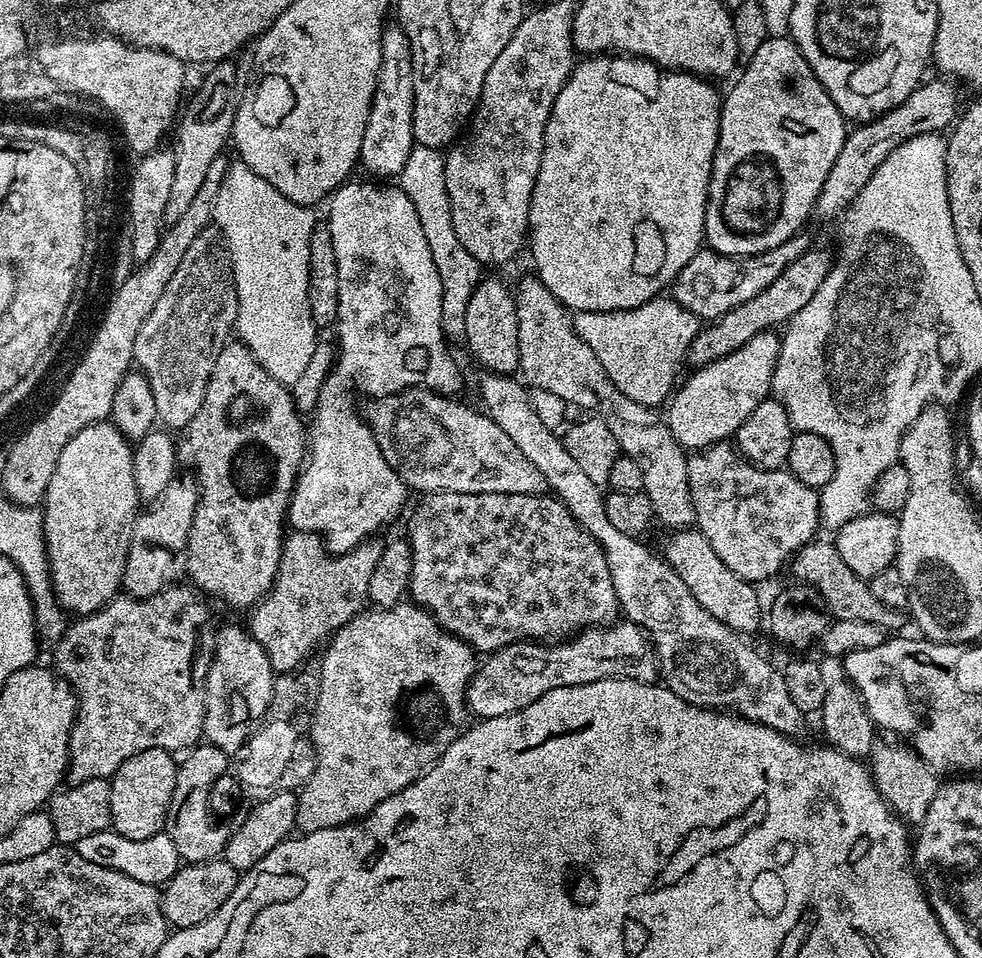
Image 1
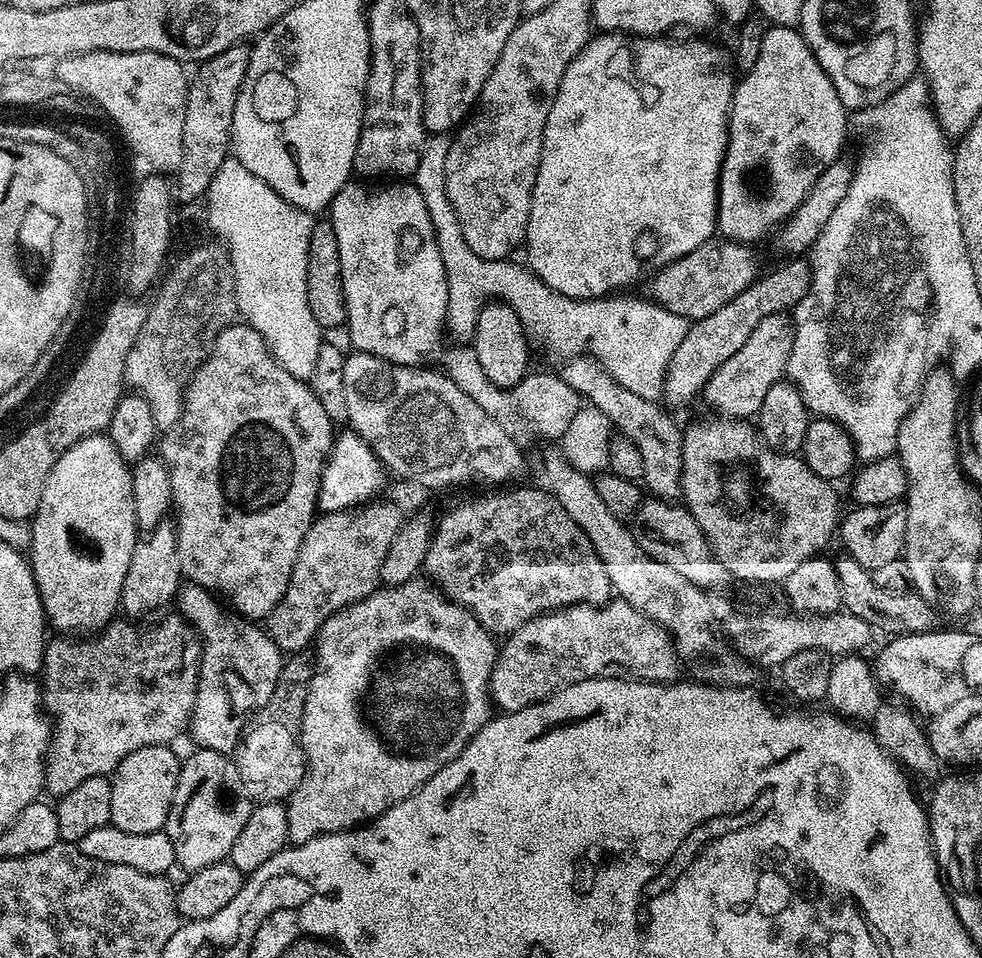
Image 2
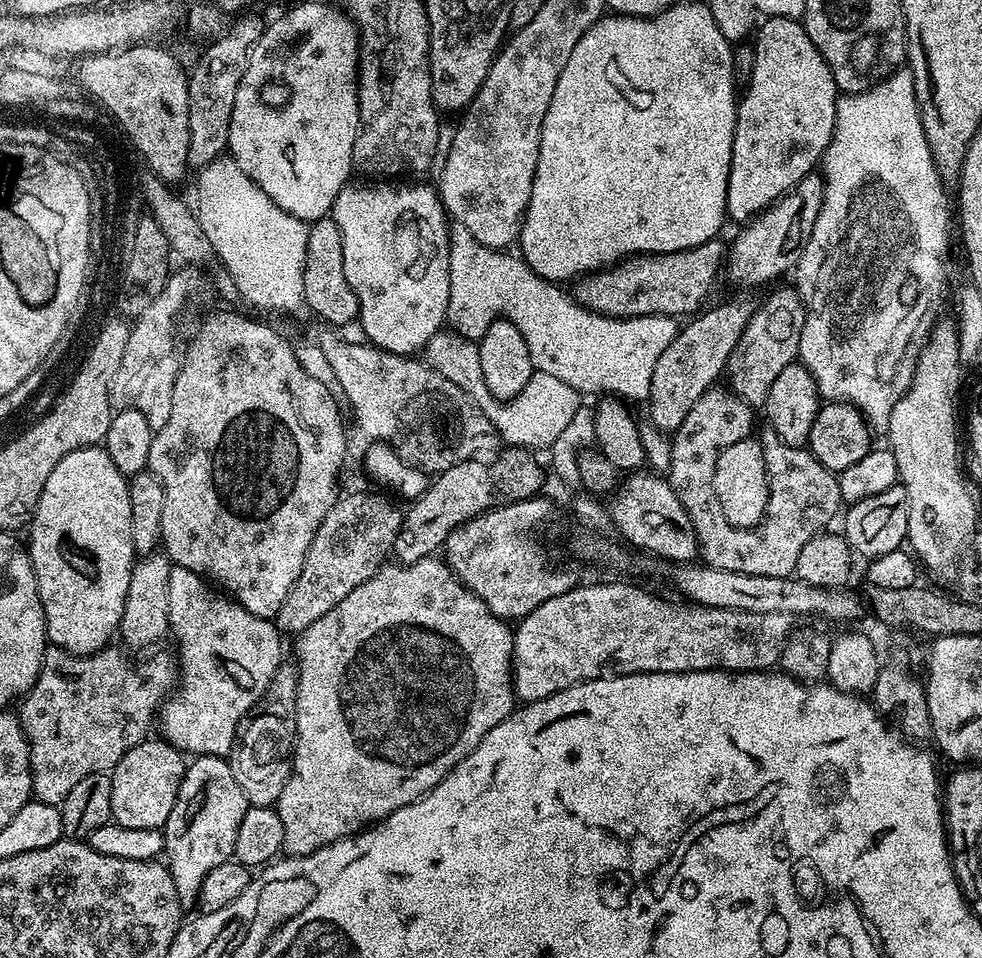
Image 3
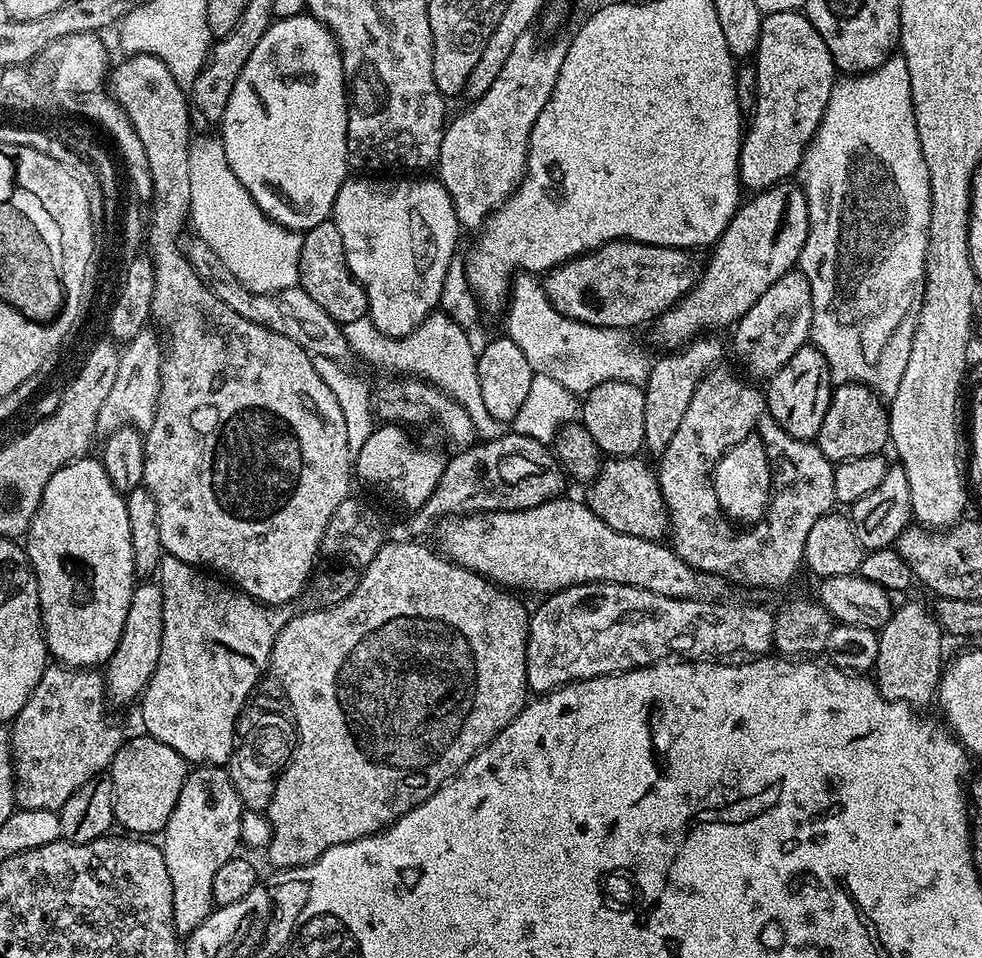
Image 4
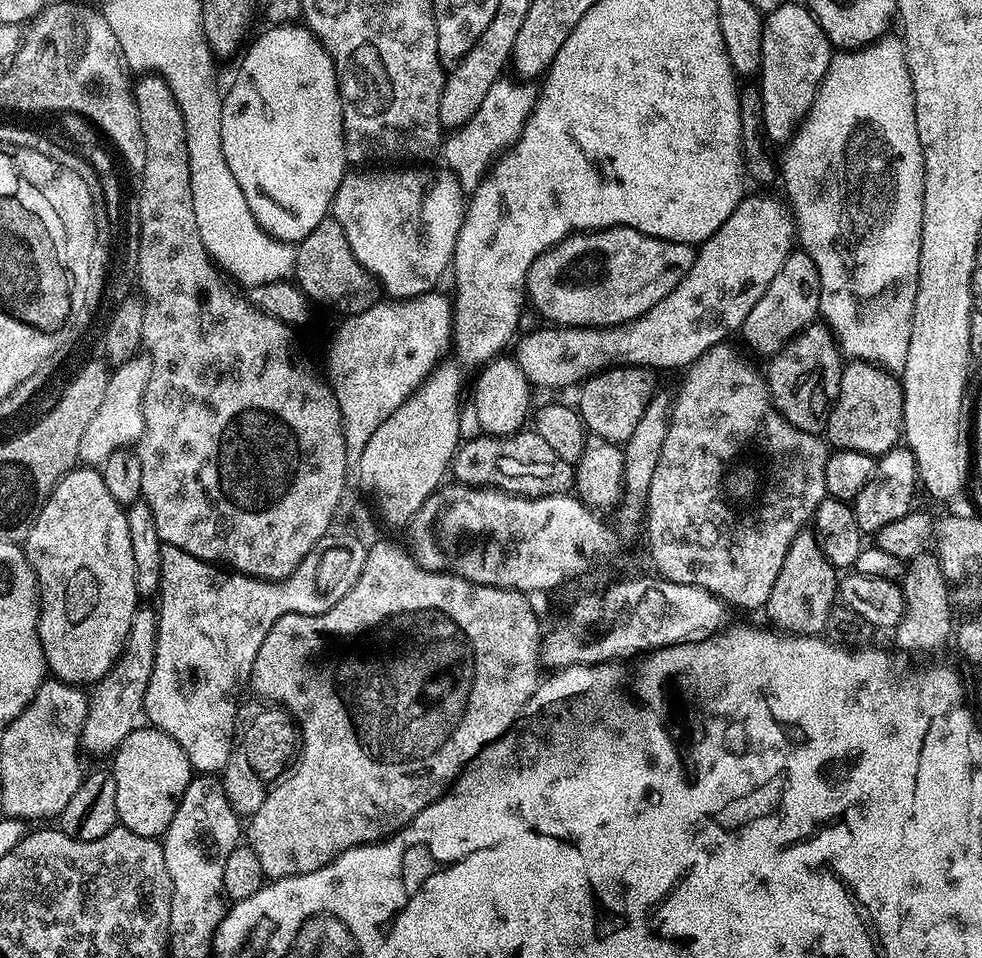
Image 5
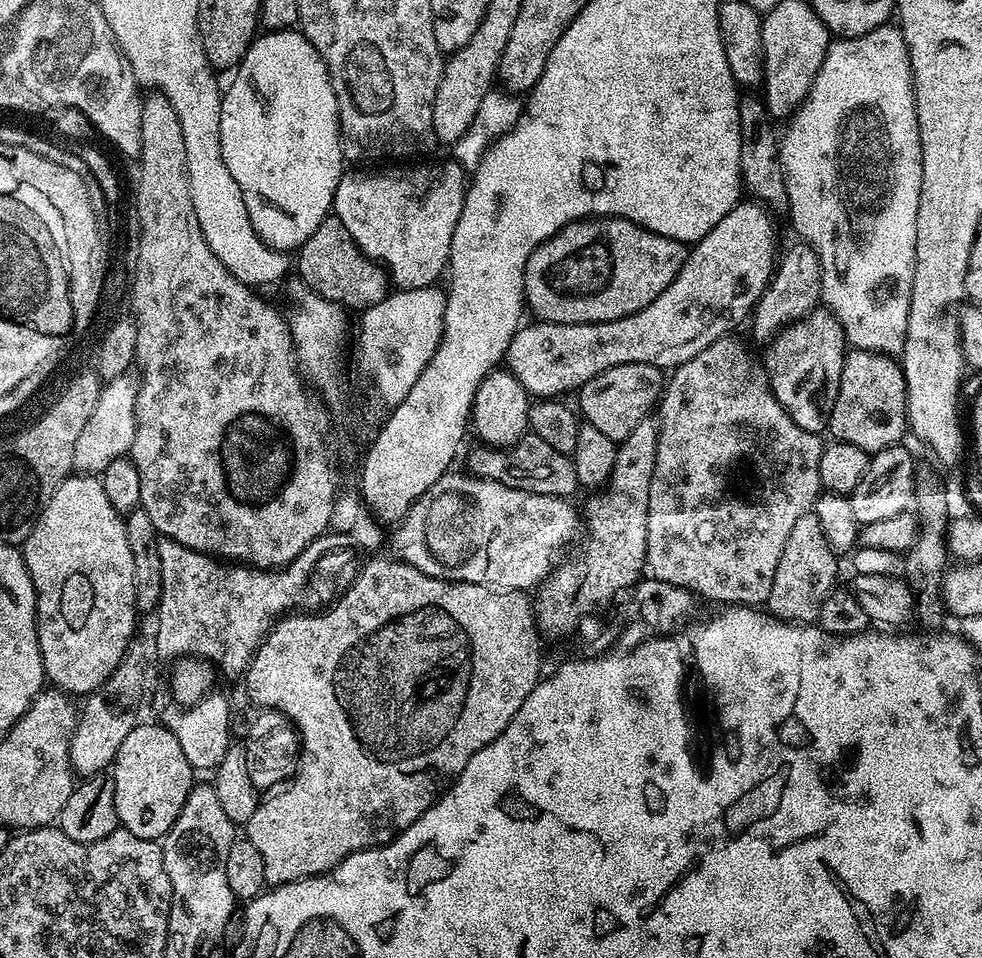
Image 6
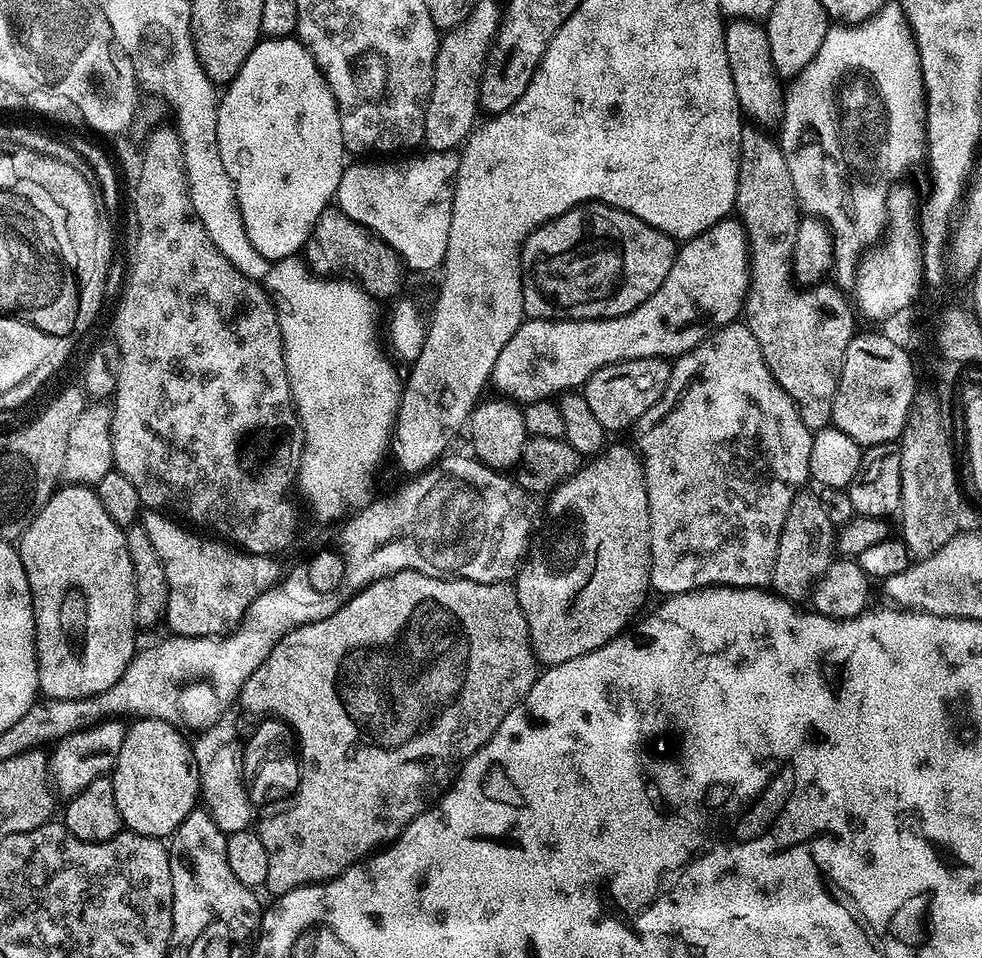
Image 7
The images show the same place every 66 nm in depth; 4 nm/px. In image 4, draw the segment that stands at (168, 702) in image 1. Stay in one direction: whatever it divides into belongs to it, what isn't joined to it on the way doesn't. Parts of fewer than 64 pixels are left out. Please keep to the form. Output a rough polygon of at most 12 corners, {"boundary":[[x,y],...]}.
{"boundary":[[49,663],[10,724],[16,803],[55,813],[126,733],[99,671]]}

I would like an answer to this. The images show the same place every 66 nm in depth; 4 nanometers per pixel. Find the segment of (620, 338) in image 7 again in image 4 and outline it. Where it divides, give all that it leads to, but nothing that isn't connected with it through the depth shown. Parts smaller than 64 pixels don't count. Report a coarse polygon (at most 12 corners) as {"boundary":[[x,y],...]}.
{"boundary":[[804,189],[741,203],[696,285],[659,316],[664,350],[731,329],[799,265]]}

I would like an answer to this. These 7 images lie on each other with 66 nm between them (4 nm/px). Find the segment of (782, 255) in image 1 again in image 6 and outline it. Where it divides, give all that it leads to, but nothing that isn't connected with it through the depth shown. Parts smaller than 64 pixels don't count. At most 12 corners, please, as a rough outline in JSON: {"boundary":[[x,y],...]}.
{"boundary":[[617,216],[530,254],[524,299],[550,324],[634,314],[689,245]]}

